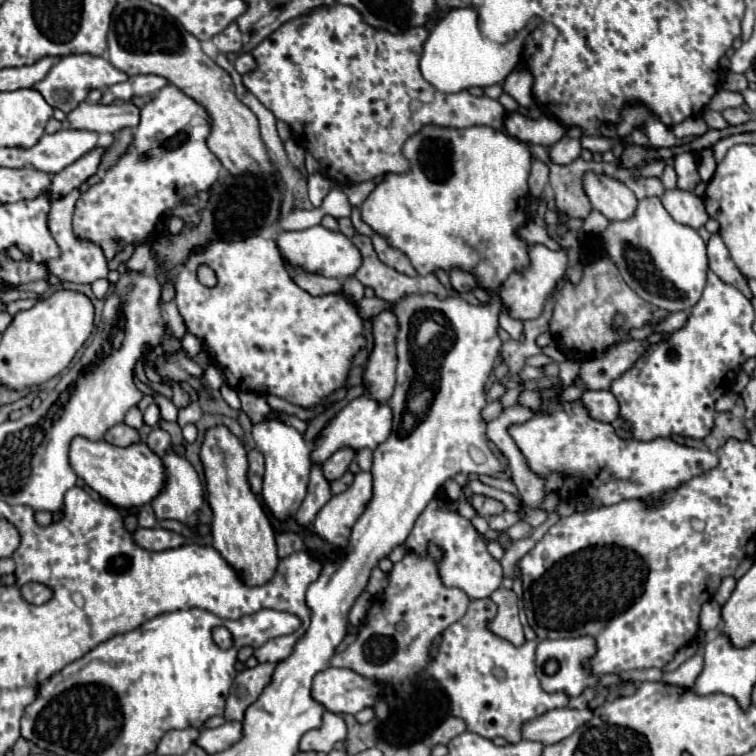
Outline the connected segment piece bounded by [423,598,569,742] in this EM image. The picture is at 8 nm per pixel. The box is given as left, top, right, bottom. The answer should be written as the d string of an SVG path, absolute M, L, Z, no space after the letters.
M491 598L473 600L465 616L443 632L437 654L423 672L423 678L435 678L441 682L451 698L453 716L463 718L469 732L489 740L503 736L507 742L519 742L523 722L537 718L547 710L565 708L569 698L567 694L549 694L541 688L535 674L537 642L513 646L505 638L495 636L489 630L489 622L495 616L497 604Z

